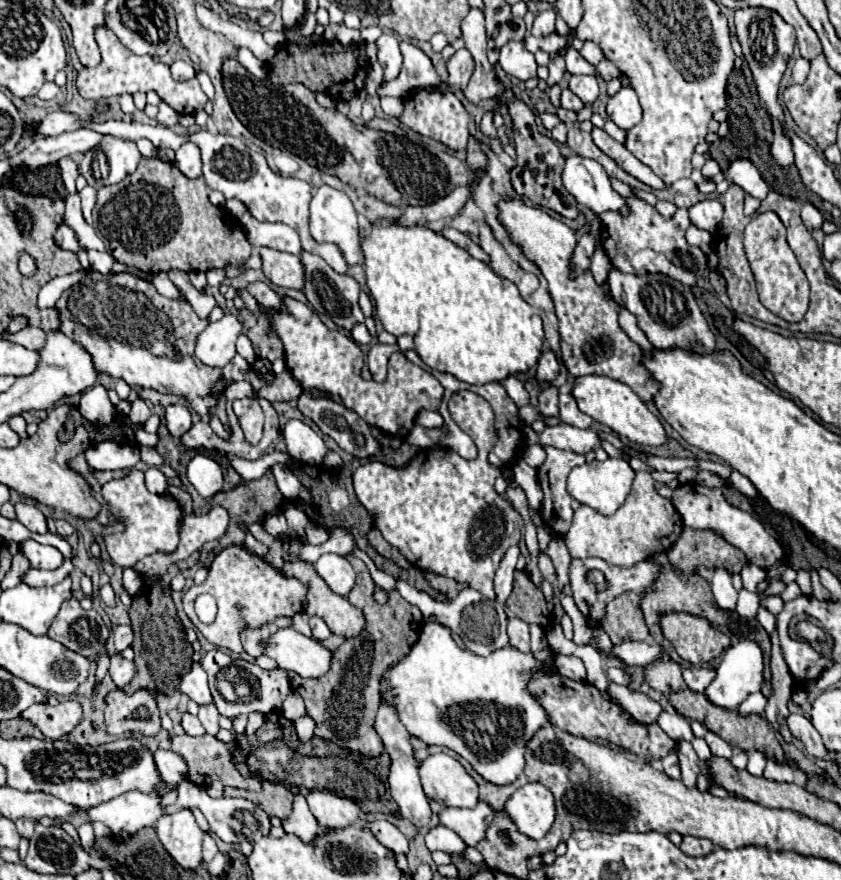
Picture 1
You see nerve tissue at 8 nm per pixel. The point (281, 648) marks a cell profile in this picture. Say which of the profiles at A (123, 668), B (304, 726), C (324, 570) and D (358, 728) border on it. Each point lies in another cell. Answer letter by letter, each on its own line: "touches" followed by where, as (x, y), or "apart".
A: apart
B: apart
C: apart
D: touches (313, 678)

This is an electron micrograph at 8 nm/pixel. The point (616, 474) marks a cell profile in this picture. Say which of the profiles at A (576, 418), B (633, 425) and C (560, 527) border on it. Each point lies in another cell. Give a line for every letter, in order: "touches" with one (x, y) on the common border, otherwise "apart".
A: apart
B: apart
C: touches (567, 479)

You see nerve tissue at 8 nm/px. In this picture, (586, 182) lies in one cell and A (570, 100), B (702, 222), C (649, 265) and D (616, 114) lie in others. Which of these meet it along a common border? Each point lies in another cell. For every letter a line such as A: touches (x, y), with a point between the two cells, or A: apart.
A: apart
B: apart
C: touches (617, 210)
D: apart

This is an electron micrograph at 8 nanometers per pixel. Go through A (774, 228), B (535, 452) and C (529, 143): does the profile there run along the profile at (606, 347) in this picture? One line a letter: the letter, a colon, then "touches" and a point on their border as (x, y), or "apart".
A: apart
B: apart
C: touches (542, 208)

